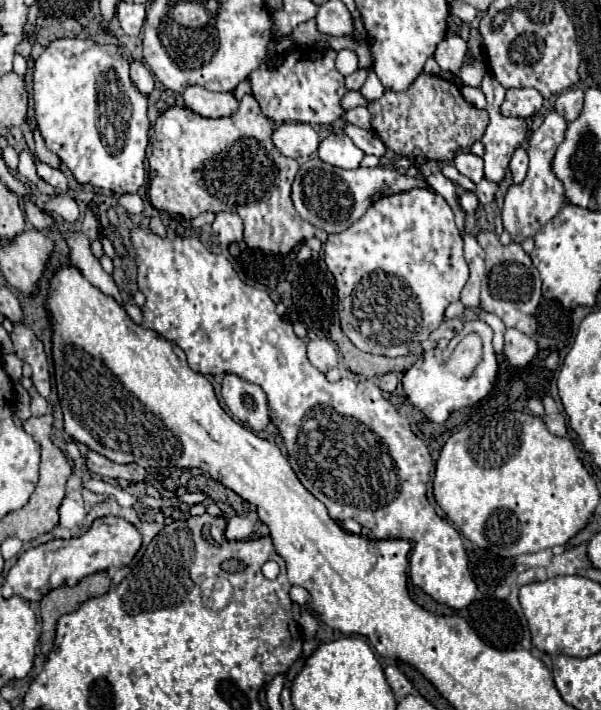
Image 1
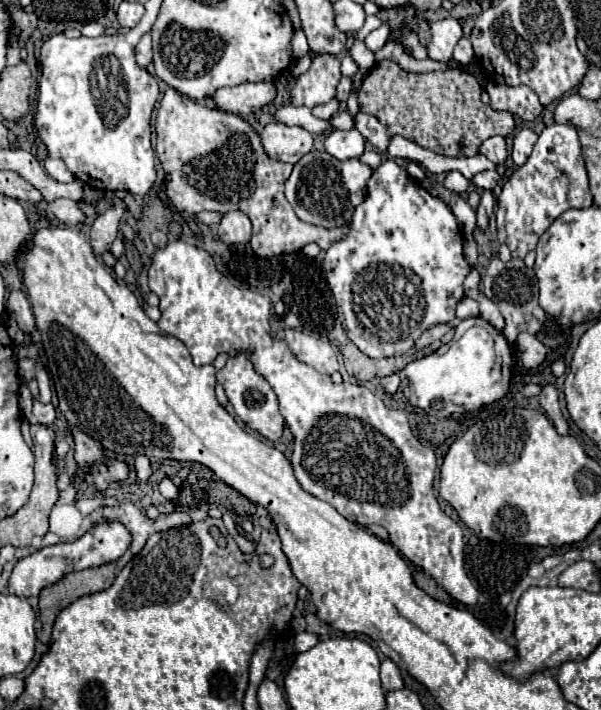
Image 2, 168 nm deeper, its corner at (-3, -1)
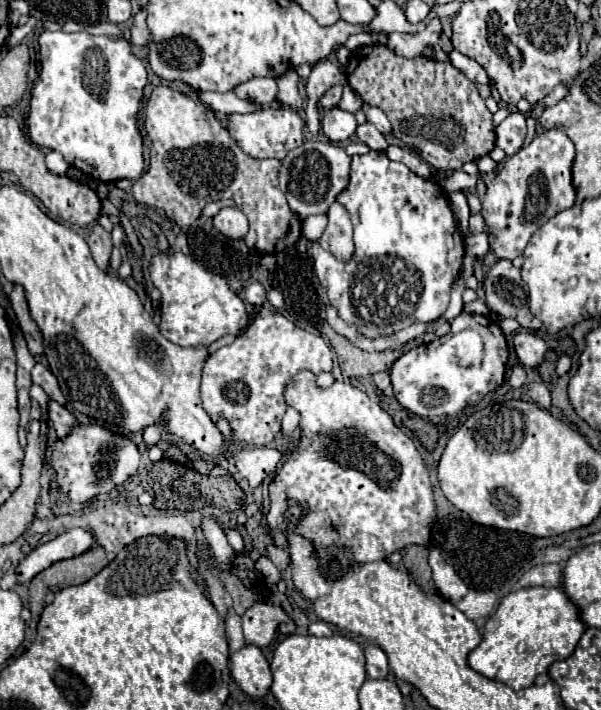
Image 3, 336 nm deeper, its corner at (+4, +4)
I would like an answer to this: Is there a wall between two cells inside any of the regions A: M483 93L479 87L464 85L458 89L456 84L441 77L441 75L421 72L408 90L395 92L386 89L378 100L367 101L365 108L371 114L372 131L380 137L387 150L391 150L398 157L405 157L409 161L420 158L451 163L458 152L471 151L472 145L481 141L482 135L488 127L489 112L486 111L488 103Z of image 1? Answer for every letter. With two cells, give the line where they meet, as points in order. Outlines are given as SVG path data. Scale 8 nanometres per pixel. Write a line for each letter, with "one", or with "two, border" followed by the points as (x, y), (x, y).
A: two, border (460, 89), (459, 92), (469, 103), (485, 109)

